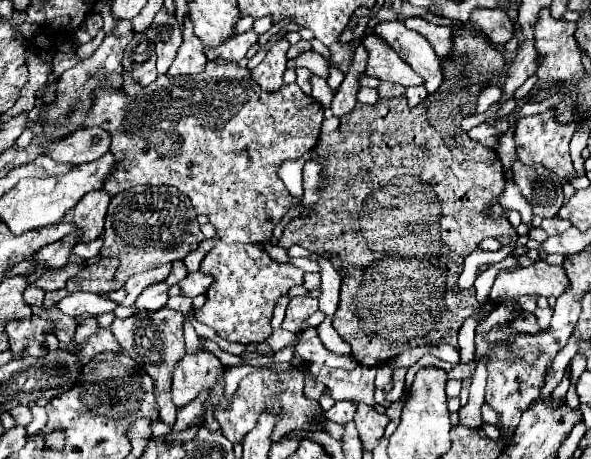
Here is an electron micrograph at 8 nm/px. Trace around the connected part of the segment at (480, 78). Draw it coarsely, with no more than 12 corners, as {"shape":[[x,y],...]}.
{"shape":[[454,21],[436,93],[320,135],[308,245],[364,367],[450,343],[504,165],[462,131],[504,55]]}

